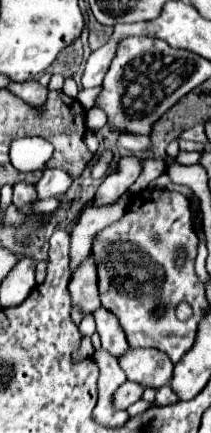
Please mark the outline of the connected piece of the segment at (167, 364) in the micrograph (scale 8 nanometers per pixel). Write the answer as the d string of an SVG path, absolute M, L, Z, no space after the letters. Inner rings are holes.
M138 348L138 350L126 350L122 358L118 358L120 366L124 368L128 380L144 384L144 386L154 386L160 388L170 382L172 378L172 368L174 364L166 354L154 348Z

